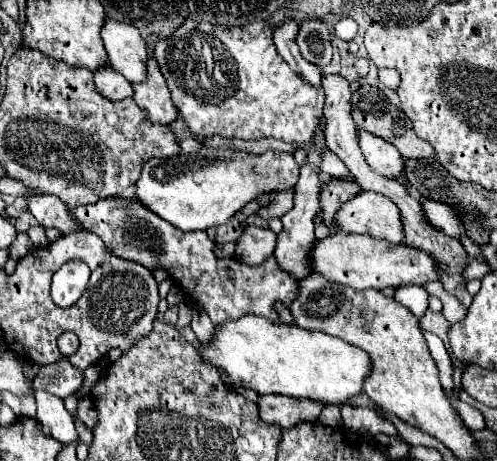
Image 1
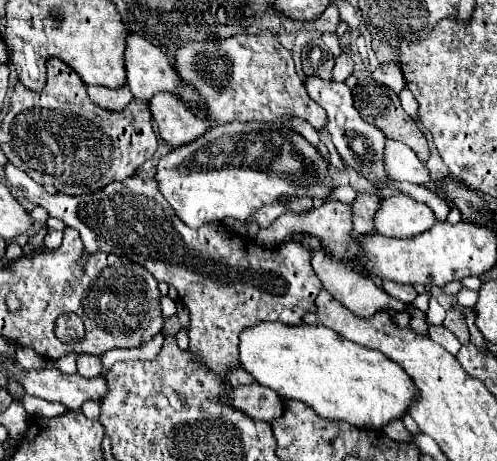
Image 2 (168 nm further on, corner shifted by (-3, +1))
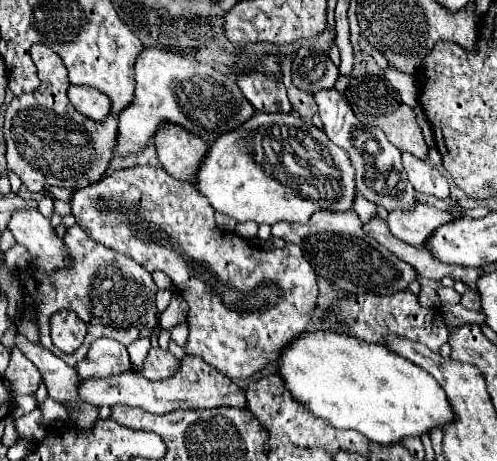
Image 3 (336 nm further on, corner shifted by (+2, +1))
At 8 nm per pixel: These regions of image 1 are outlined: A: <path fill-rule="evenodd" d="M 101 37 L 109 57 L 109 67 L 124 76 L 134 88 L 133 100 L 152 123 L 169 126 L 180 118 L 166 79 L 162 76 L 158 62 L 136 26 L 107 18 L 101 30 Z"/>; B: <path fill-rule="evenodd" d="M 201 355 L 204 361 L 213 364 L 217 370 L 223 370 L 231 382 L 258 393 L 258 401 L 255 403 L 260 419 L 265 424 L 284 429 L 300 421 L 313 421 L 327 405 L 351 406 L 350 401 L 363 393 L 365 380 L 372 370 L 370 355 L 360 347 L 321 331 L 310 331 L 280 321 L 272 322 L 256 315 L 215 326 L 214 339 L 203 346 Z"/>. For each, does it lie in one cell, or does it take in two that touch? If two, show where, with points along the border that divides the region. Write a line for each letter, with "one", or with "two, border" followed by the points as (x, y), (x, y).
A: two, border (150, 53), (146, 61), (146, 79), (132, 84)
B: two, border (259, 394), (276, 392), (288, 396), (315, 400), (324, 406)

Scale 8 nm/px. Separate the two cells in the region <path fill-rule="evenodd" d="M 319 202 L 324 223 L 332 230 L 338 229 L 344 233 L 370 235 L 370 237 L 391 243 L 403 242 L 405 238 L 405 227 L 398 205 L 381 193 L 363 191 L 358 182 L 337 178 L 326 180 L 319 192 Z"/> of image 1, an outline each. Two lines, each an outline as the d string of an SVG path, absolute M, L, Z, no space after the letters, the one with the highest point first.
M336 178L330 181L326 180L322 184L321 192L319 192L320 213L322 213L324 223L328 228L336 229L340 207L362 192L362 187L353 180L344 181Z
M363 191L340 207L336 229L344 233L370 235L391 243L403 242L405 238L398 205L373 191Z

